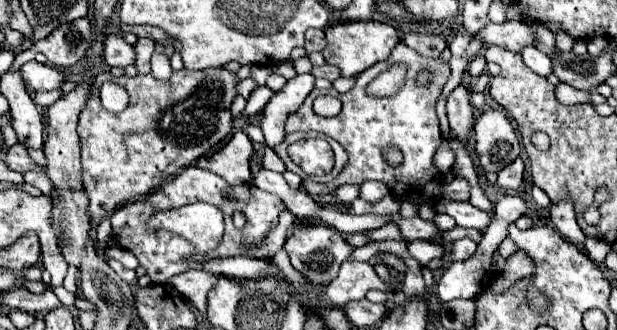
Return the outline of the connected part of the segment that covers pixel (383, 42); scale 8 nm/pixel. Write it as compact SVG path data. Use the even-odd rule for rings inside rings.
M377 20L335 24L335 26L329 26L325 34L327 34L327 48L323 50L323 56L329 64L337 66L343 76L357 76L363 70L371 68L373 64L387 60L391 50L401 42L397 30L391 24L377 22Z

